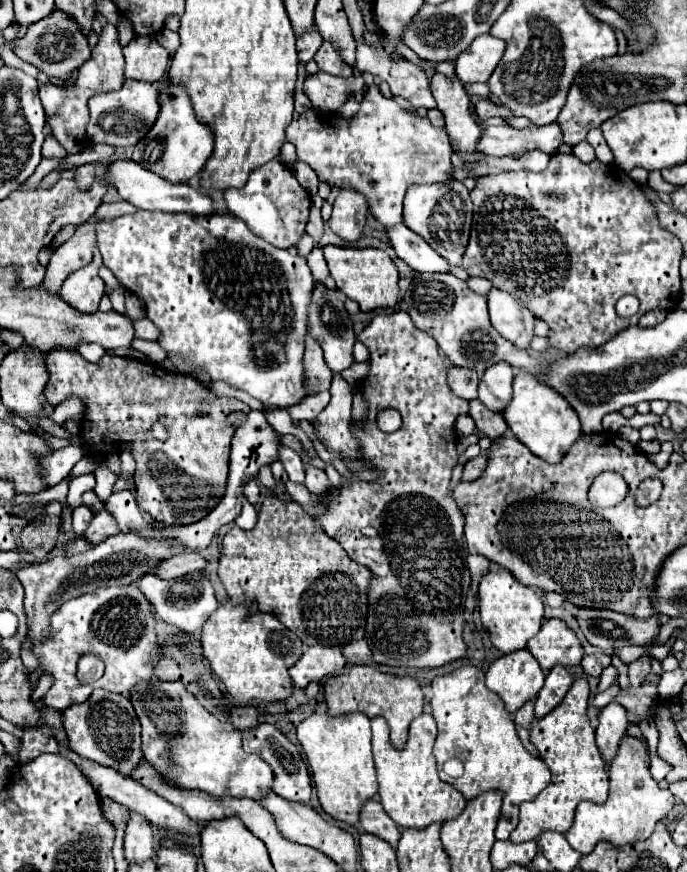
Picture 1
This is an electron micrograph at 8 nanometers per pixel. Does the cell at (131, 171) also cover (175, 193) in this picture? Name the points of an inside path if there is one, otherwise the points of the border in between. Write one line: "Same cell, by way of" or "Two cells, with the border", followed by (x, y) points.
Same cell, by way of (153, 188)

